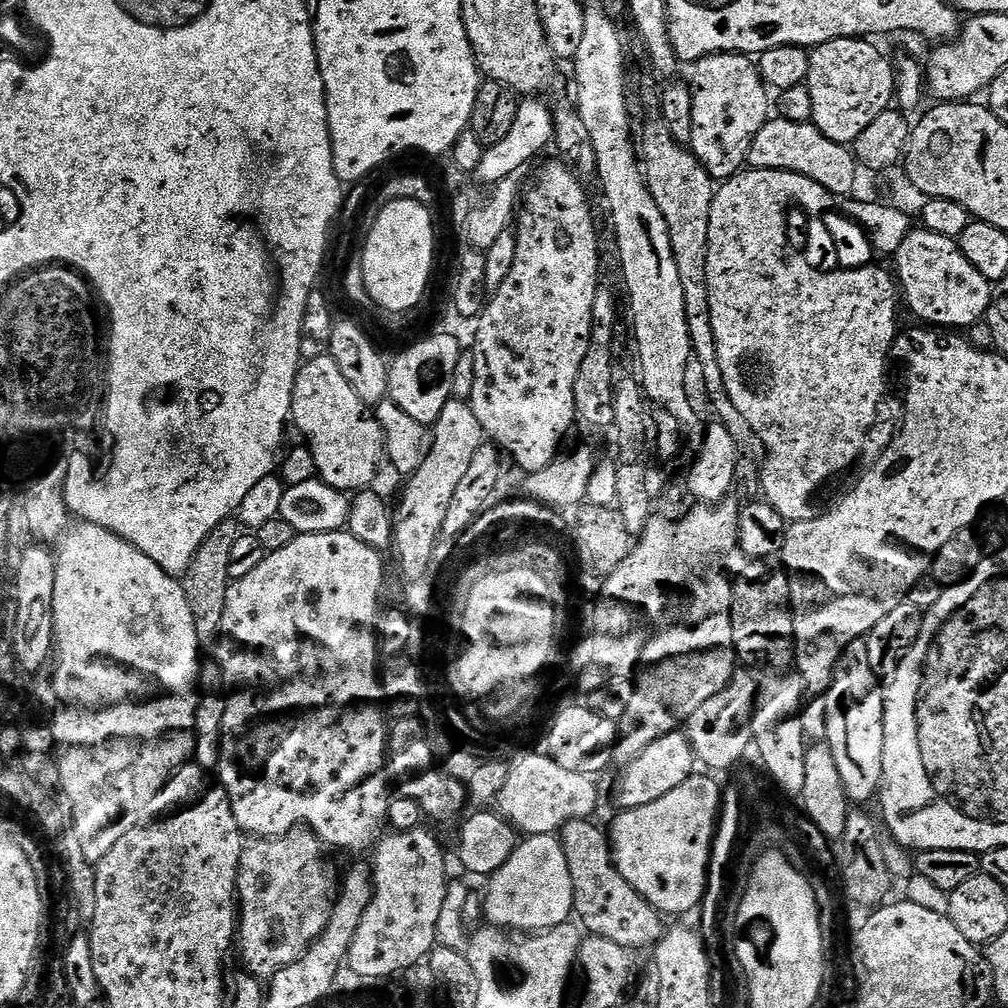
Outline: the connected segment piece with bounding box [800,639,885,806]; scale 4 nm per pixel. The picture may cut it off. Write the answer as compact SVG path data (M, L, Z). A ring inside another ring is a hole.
M867 639L855 640L842 650L832 675L832 685L822 698L812 698L803 705L800 721L804 731L804 739L808 742L826 741L834 754L834 762L838 766L838 774L842 774L842 786L846 790L849 801L856 806L867 805L868 799L881 791L884 779L884 694L881 677L874 674L870 666L870 650Z

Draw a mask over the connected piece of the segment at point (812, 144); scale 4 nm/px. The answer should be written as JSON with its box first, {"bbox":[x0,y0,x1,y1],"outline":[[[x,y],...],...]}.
{"bbox":[747,118,858,198],"outline":[[[783,118],[769,119],[762,130],[758,130],[750,146],[747,163],[753,169],[771,168],[774,171],[805,175],[818,182],[818,186],[824,186],[836,198],[848,198],[855,193],[852,191],[856,188],[858,165],[853,149],[826,138],[826,134],[822,134],[811,122],[803,124]]]}

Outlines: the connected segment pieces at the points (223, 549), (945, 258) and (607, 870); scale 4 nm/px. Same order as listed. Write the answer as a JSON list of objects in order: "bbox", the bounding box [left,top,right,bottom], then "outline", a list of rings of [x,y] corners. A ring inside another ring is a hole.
[{"bbox":[181,518,240,648],"outline":[[[225,518],[217,524],[204,540],[202,546],[195,552],[184,576],[181,577],[183,593],[194,616],[195,633],[198,634],[202,648],[213,647],[219,639],[222,622],[222,610],[225,609],[226,590],[231,584],[229,576],[230,554],[240,535],[240,524],[237,519]]]},{"bbox":[894,230,992,330],"outline":[[[913,230],[909,232],[906,242],[897,250],[894,263],[900,271],[898,284],[902,289],[902,296],[908,299],[912,312],[920,320],[925,320],[925,325],[940,326],[945,324],[948,330],[967,330],[972,324],[983,321],[988,314],[990,298],[992,297],[992,284],[962,254],[959,243],[950,238],[942,238],[942,234],[934,234],[927,230]]]},{"bbox":[560,819,666,950],"outline":[[[574,819],[560,831],[563,854],[570,869],[573,913],[579,925],[589,935],[617,942],[629,950],[656,947],[666,931],[661,913],[620,876],[613,865],[609,837],[592,823],[589,819]]]}]

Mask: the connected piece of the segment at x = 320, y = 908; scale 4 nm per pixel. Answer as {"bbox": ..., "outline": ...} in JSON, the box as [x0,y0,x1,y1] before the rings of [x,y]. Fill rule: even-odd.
{"bbox":[236,826,334,978],"outline":[[[297,826],[285,836],[256,838],[245,847],[240,859],[240,869],[236,879],[238,893],[238,944],[244,951],[247,971],[260,978],[270,978],[278,970],[290,966],[307,952],[324,929],[332,913],[334,888],[328,881],[328,872],[324,869],[325,845],[312,833],[311,828]]]}

